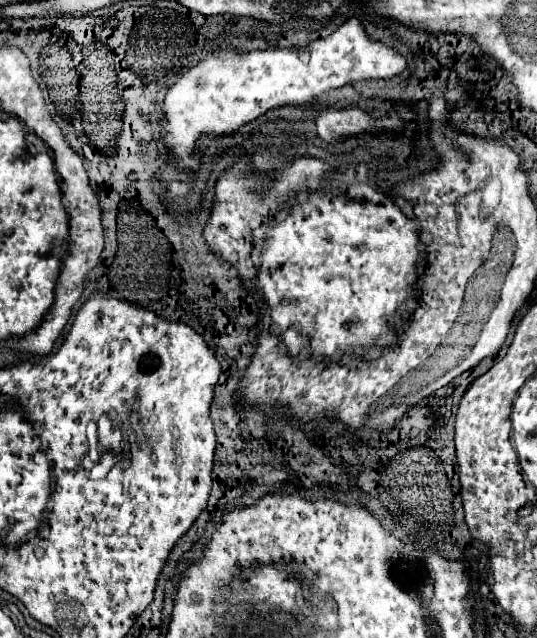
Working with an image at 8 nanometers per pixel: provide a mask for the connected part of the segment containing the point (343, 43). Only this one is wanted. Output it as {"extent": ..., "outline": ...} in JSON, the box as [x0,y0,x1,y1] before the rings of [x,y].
{"extent":[161,18,407,172],"outline":[[[351,18],[343,26],[339,26],[329,38],[317,40],[317,46],[313,46],[311,62],[303,64],[295,50],[287,48],[269,48],[269,50],[253,50],[243,56],[239,56],[233,48],[221,48],[203,58],[203,62],[191,70],[187,70],[177,84],[171,86],[171,90],[165,96],[163,112],[165,118],[161,120],[163,132],[161,140],[163,144],[173,152],[173,158],[177,160],[177,170],[189,170],[195,172],[199,168],[199,156],[193,154],[199,138],[203,134],[213,136],[215,134],[233,134],[237,132],[245,122],[255,120],[267,110],[275,110],[285,104],[305,104],[307,100],[331,90],[339,88],[343,84],[353,84],[357,80],[369,80],[369,78],[393,78],[405,70],[407,62],[403,56],[399,56],[393,48],[387,48],[379,42],[371,42],[363,30],[363,26]]]}

